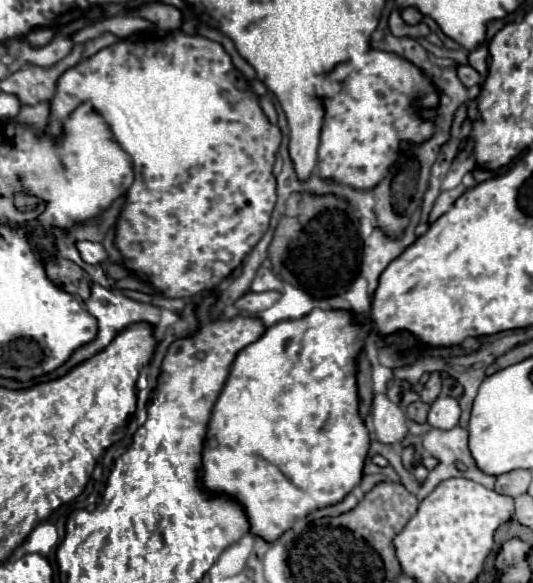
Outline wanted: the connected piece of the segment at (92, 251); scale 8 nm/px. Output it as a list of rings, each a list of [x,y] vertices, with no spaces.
[[[82,240],[82,242],[74,242],[76,250],[80,252],[82,260],[88,262],[88,264],[102,264],[106,260],[106,250],[102,244],[98,242],[88,242],[88,240]]]

